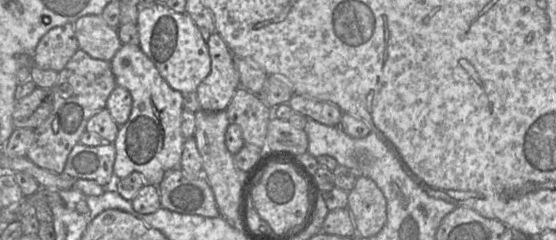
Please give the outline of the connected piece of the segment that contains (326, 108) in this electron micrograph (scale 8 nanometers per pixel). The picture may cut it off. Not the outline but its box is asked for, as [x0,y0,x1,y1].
[287,94,342,126]

